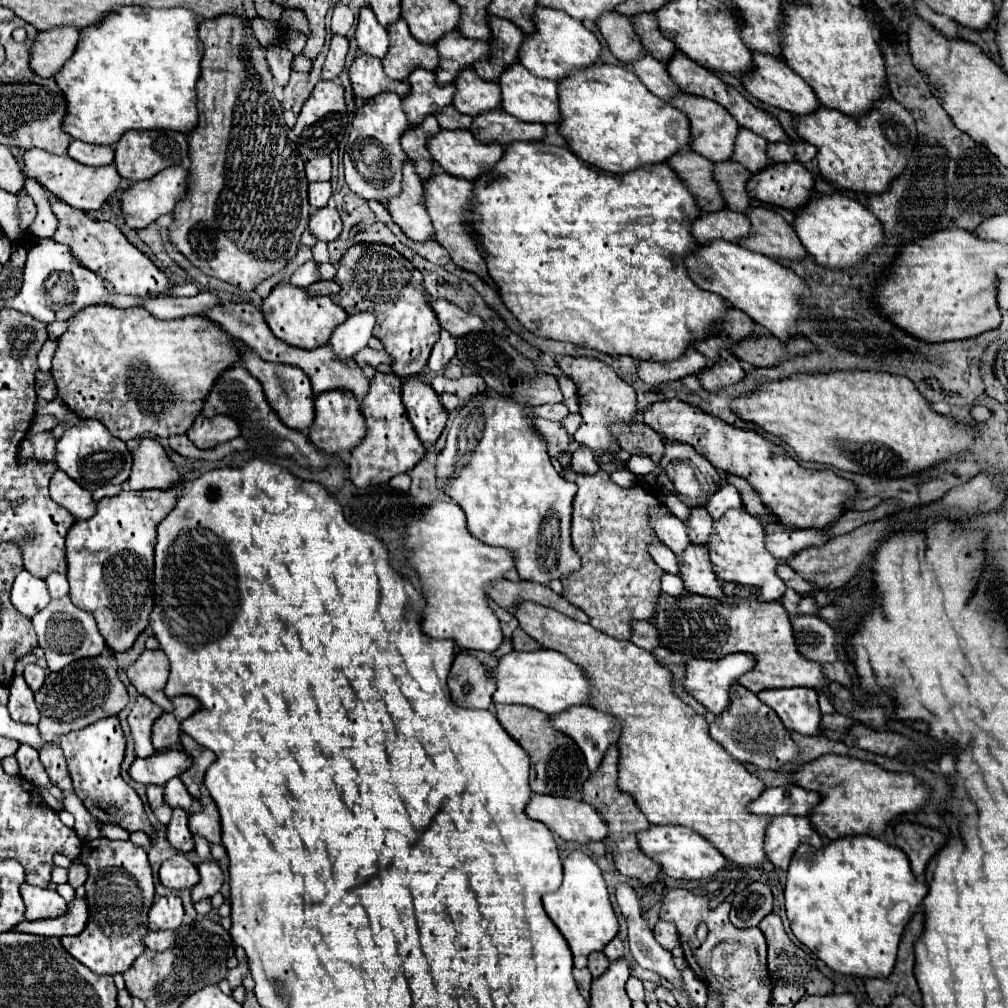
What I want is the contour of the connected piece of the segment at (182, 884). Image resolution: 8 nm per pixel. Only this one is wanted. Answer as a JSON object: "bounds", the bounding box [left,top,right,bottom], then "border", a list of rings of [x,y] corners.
{"bounds":[159,853,199,889],"border":[[[177,853],[161,865],[159,881],[169,889],[191,889],[199,883],[199,871],[183,853]]]}

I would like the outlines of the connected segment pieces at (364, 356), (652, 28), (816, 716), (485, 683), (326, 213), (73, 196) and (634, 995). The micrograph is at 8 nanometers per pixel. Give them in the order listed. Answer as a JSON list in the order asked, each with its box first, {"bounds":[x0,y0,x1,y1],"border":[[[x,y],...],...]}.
[{"bounds":[355,349,393,367],"border":[[[363,349],[363,353],[359,353],[359,357],[355,357],[357,365],[359,367],[365,367],[365,365],[373,365],[377,367],[379,363],[387,363],[387,365],[393,365],[393,357],[387,357],[387,351],[375,351],[375,349]]]},{"bounds":[633,13,677,65],"border":[[[643,13],[643,17],[633,17],[633,25],[635,25],[645,49],[649,51],[649,55],[653,55],[657,61],[667,65],[669,59],[677,53],[677,47],[659,29],[655,13]]]},{"bounds":[757,687,821,735],"border":[[[805,687],[793,689],[769,689],[757,695],[765,705],[769,705],[787,731],[797,731],[801,735],[821,733],[821,711],[817,703],[817,691]]]},{"bounds":[449,653,495,709],"border":[[[459,653],[449,671],[449,691],[453,701],[459,707],[469,709],[487,709],[493,701],[495,681],[489,675],[489,669],[473,655]]]},{"bounds":[309,207,343,241],"border":[[[321,207],[317,209],[311,219],[309,219],[309,231],[321,239],[321,241],[333,241],[339,237],[343,229],[343,223],[341,223],[341,217],[339,217],[339,211],[337,209],[331,209],[331,207]]]},{"bounds":[23,149,121,211],"border":[[[29,149],[25,151],[23,159],[25,159],[23,171],[27,177],[35,177],[57,199],[83,211],[97,211],[119,189],[121,183],[121,177],[113,163],[105,167],[87,167],[73,161],[69,155],[53,155],[43,149]]]},{"bounds":[627,977,643,1001],"border":[[[631,977],[627,981],[627,995],[631,1001],[637,1001],[637,999],[643,999],[643,983],[637,979],[637,977]]]}]

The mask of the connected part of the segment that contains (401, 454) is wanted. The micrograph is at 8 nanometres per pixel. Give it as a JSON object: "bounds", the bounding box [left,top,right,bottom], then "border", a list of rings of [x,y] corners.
{"bounds":[349,373,425,488],"border":[[[377,373],[371,379],[371,389],[363,401],[361,413],[367,423],[367,437],[349,455],[349,473],[357,488],[389,483],[391,477],[407,473],[419,463],[419,459],[425,455],[425,447],[421,445],[419,437],[415,437],[415,429],[411,429],[411,423],[407,421],[407,413],[401,401],[401,379],[397,375]]]}

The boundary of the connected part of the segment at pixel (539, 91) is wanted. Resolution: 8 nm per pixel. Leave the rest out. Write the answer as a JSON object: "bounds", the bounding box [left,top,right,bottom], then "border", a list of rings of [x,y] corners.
{"bounds":[499,63,561,123],"border":[[[519,63],[519,65],[511,65],[511,69],[507,69],[503,77],[499,77],[499,87],[501,87],[501,97],[503,97],[501,107],[509,115],[527,123],[559,123],[561,121],[559,89],[555,81],[535,77]]]}

